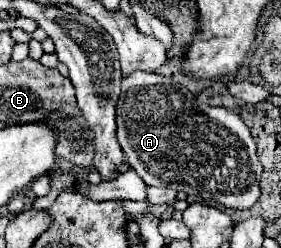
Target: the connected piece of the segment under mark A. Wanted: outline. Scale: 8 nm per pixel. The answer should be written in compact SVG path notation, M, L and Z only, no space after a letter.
M135 71L123 77L121 97L117 101L117 139L127 157L125 161L135 169L145 185L171 187L173 191L197 195L205 201L223 203L225 207L235 209L247 209L259 199L259 179L263 167L257 159L255 141L249 133L249 127L237 113L225 107L201 103L171 77L145 71Z

